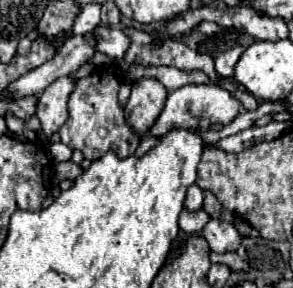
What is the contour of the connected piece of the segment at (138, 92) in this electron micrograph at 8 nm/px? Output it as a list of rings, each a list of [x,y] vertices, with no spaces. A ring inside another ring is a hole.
[[[140,78],[132,84],[132,94],[124,106],[128,124],[138,134],[150,130],[166,102],[166,88],[156,78]]]

